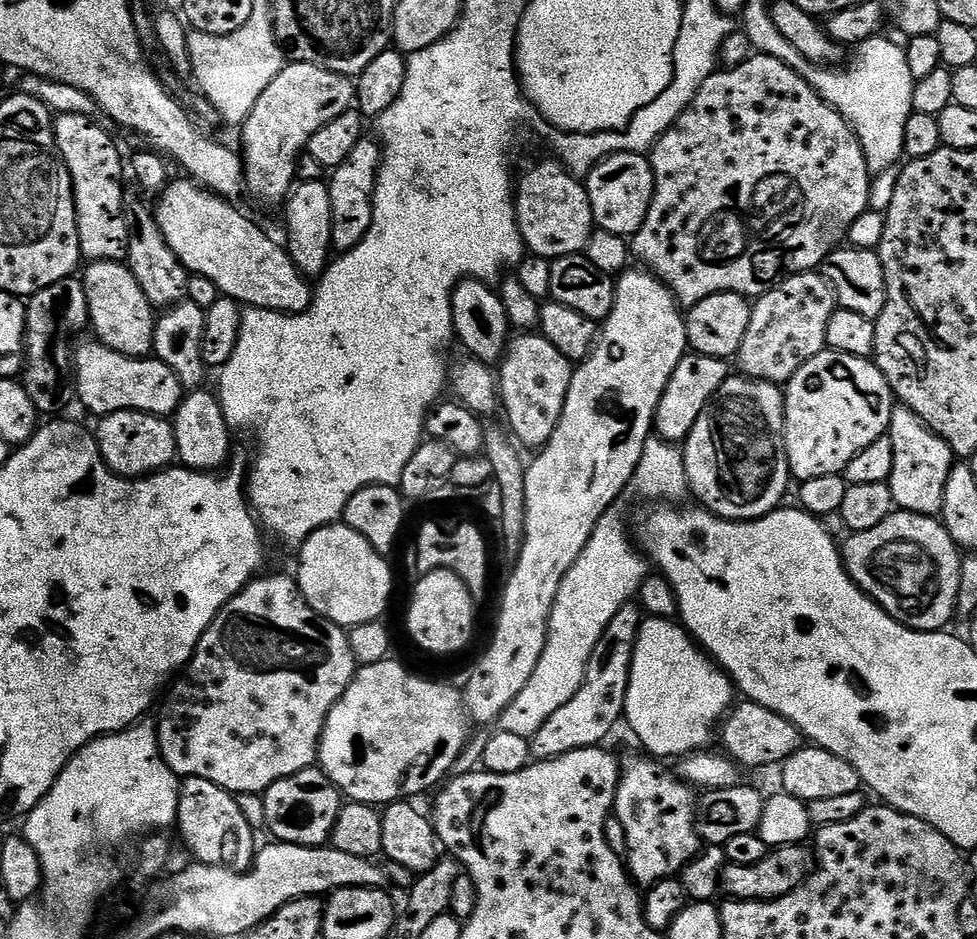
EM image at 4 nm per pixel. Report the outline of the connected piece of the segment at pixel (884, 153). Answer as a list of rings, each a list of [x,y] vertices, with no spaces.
[[[887,35],[871,36],[855,45],[853,52],[856,53],[845,68],[816,64],[805,56],[796,56],[794,67],[833,110],[842,114],[862,146],[869,173],[875,174],[901,163],[902,138],[906,134],[906,118],[912,113],[916,80],[910,74],[910,66],[906,66],[904,48],[895,45]]]

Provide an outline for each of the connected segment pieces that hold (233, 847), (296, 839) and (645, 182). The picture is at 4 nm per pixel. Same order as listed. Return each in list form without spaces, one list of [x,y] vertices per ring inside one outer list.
[[[190,776],[181,783],[176,824],[185,846],[196,855],[193,857],[201,864],[227,866],[232,871],[241,873],[247,872],[256,859],[257,833],[250,822],[242,818],[236,796],[214,782],[206,782],[206,778]]]
[[[313,766],[290,778],[282,778],[271,784],[262,795],[267,831],[273,832],[279,843],[323,848],[331,841],[334,822],[338,822],[342,807],[342,793],[319,767]]]
[[[615,152],[613,156],[601,160],[586,177],[595,227],[599,230],[610,230],[610,234],[625,238],[635,236],[642,222],[646,222],[655,185],[652,162],[647,155],[638,152]]]

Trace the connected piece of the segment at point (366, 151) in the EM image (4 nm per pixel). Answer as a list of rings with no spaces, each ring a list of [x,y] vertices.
[[[362,138],[354,150],[350,150],[346,162],[342,166],[331,169],[326,183],[330,190],[330,206],[332,207],[332,246],[337,253],[348,252],[362,238],[366,238],[366,230],[370,230],[372,221],[372,199],[376,189],[376,175],[380,172],[382,149],[379,139]]]

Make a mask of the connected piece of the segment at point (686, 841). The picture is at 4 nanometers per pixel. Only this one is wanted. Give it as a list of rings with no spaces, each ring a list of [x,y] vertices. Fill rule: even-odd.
[[[647,755],[632,756],[623,765],[620,785],[616,791],[614,815],[626,830],[626,871],[640,886],[651,886],[660,880],[679,877],[689,863],[696,859],[702,848],[700,835],[696,833],[698,796],[693,785],[685,782],[675,771],[663,768],[661,761]]]

